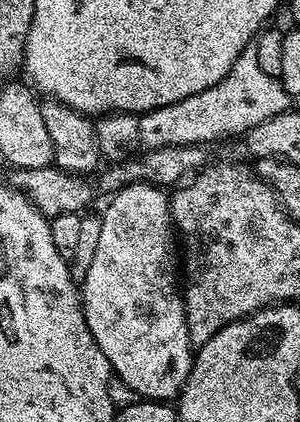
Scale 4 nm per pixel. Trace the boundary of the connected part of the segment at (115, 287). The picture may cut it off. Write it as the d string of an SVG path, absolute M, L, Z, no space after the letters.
M136 182L127 188L117 191L108 199L109 207L101 214L103 229L99 236L99 245L95 248L95 257L91 259L91 268L87 268L83 285L80 287L81 301L85 308L85 319L87 328L99 344L103 356L107 356L110 371L129 388L135 391L138 399L141 400L173 400L180 395L185 387L187 376L193 367L193 356L195 347L189 335L189 325L185 315L185 300L182 287L179 285L179 238L175 233L173 224L173 213L169 210L170 195L160 186L153 185L152 182Z

